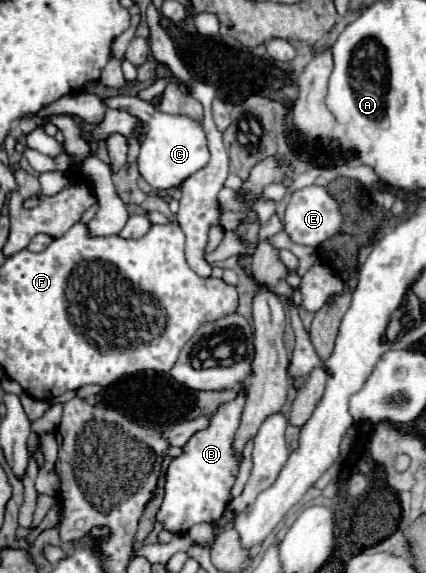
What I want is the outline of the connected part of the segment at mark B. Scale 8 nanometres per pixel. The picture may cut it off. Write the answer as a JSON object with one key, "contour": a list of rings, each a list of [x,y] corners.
{"contour":[[[241,388],[231,402],[221,404],[209,416],[207,428],[197,430],[187,440],[187,444],[181,448],[183,450],[181,456],[171,460],[165,474],[163,504],[157,512],[157,522],[161,522],[165,530],[173,534],[181,534],[189,530],[193,524],[217,522],[223,516],[231,500],[233,484],[239,474],[239,452],[233,448],[233,440],[241,424],[245,400],[247,400],[247,392],[245,388]]]}

